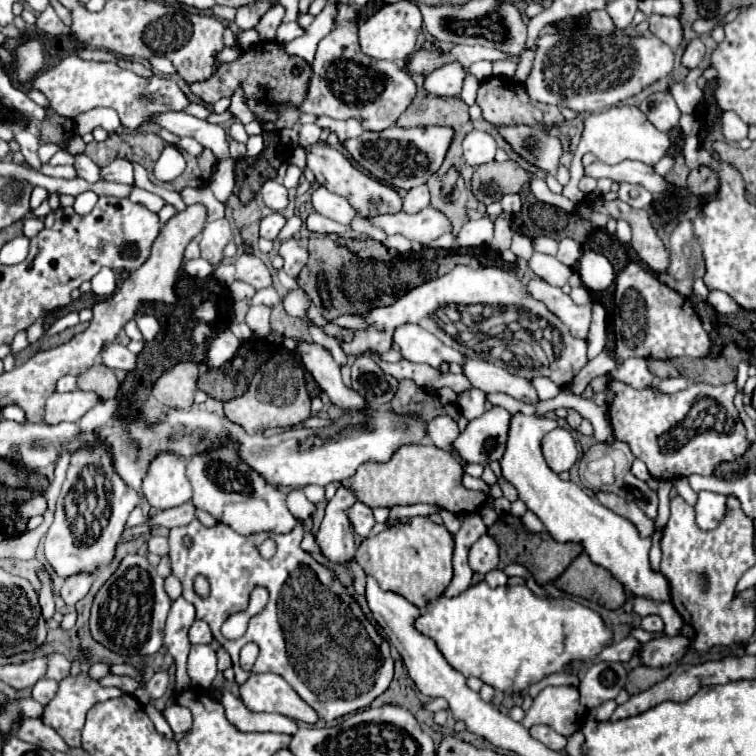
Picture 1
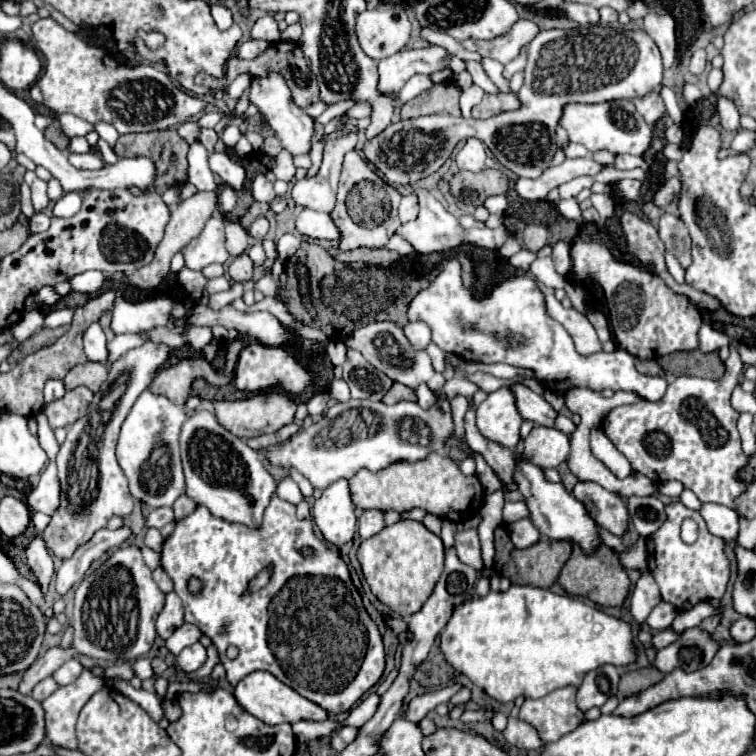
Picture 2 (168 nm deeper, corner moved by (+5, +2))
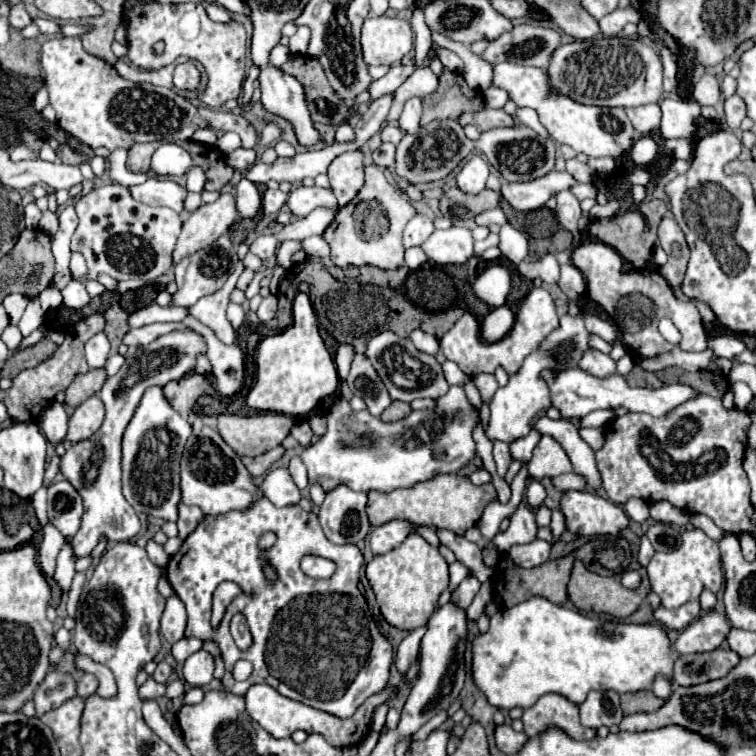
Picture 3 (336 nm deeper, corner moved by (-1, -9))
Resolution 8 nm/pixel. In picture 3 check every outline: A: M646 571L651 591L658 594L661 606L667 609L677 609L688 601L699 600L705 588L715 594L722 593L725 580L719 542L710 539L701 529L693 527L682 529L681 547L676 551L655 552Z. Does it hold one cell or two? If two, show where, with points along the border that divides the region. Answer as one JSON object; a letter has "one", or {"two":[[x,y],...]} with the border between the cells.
{"A":"one"}

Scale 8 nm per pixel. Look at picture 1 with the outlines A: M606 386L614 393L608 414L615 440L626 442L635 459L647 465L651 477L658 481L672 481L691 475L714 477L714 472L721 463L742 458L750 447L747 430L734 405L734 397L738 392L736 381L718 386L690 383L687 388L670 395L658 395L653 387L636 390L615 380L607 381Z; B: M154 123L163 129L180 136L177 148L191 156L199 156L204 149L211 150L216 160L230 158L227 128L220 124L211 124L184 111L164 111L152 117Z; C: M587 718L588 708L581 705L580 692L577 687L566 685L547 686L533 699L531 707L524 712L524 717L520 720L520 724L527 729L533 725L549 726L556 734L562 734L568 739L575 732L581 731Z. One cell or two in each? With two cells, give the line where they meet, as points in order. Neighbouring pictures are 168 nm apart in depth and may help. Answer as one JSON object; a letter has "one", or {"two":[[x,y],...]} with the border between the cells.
{"A":"one","B":{"two":[[181,137],[192,137],[204,148]]},"C":"one"}

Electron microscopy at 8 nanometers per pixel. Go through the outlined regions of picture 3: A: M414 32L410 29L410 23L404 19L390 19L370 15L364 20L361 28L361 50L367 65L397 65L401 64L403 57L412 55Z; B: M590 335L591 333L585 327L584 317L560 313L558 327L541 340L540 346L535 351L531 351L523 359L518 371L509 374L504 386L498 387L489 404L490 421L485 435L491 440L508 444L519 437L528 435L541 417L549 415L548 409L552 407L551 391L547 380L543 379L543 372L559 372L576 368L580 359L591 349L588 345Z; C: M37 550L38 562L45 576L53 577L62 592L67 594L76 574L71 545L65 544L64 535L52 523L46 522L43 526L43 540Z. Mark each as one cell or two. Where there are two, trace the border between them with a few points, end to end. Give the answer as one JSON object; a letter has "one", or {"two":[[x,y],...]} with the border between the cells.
{"A":"one","B":"one","C":{"two":[[64,543],[57,554],[53,576]]}}

